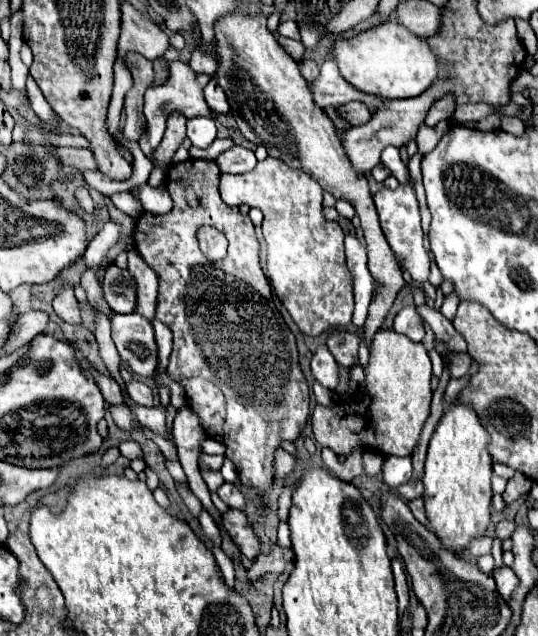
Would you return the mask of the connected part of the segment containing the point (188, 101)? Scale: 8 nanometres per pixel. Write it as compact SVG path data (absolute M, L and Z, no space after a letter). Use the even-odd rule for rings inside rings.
M180 59L168 61L166 67L168 67L168 73L170 73L168 79L166 79L166 83L160 85L160 87L150 87L150 89L146 89L146 95L144 95L144 115L146 115L146 119L148 119L148 127L146 127L146 133L144 133L142 139L140 139L140 149L142 149L144 155L152 161L154 167L160 167L160 165L156 165L154 151L156 151L156 147L158 147L160 141L162 141L162 135L164 135L164 129L166 129L166 115L168 115L168 113L180 109L180 113L192 115L192 117L196 117L196 115L204 115L204 117L212 115L212 111L208 111L208 105L206 105L204 93L202 93L204 87L206 87L206 83L210 81L210 75L206 75L206 73L196 73L196 71L190 67L188 61L180 61Z

